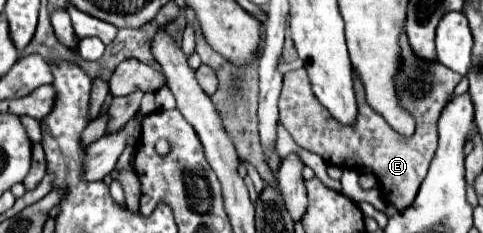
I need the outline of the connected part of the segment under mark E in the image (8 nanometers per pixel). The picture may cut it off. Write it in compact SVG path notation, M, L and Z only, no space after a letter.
M406 34L402 44L404 44L404 64L402 74L396 80L400 88L400 104L404 104L404 108L408 108L408 112L412 112L416 120L416 136L408 140L404 140L404 136L396 136L396 132L388 128L386 120L382 120L382 116L376 116L376 112L368 108L364 100L364 88L356 76L354 76L356 96L360 96L362 102L356 128L342 128L342 124L336 124L336 120L332 120L332 116L324 112L324 106L316 100L316 96L312 96L312 88L308 84L308 74L304 72L304 68L290 70L284 74L284 88L278 104L280 124L290 132L290 136L296 140L298 146L322 156L326 164L334 164L340 168L342 166L372 168L378 184L382 184L382 194L386 202L390 202L396 208L406 208L416 198L416 192L422 180L426 178L426 172L438 146L438 126L436 126L438 118L442 114L448 96L462 80L460 74L452 72L450 68L444 68L440 62L420 64L420 60L416 60L416 56L412 56L412 50L408 48Z

